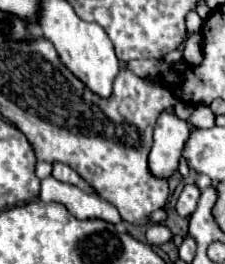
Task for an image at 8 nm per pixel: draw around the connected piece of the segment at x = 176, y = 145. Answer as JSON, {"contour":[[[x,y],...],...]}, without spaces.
{"contour":[[[163,111],[155,125],[155,143],[149,153],[149,169],[157,177],[169,179],[179,165],[179,157],[189,139],[191,127],[175,113]]]}

